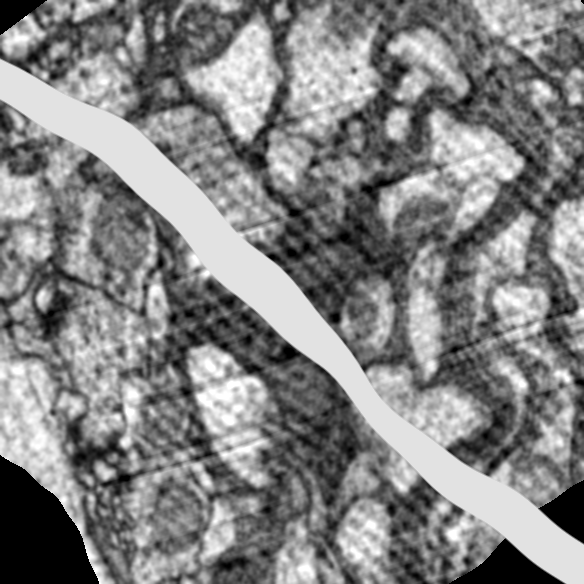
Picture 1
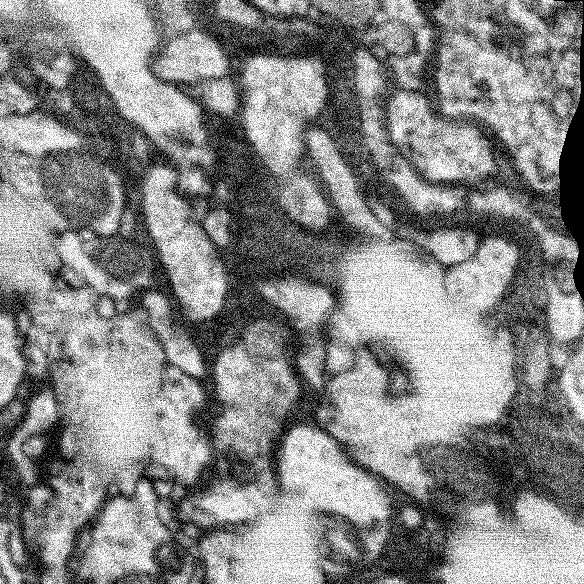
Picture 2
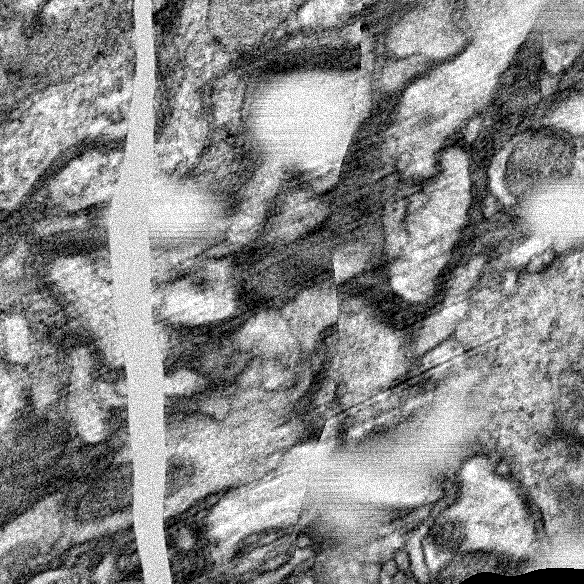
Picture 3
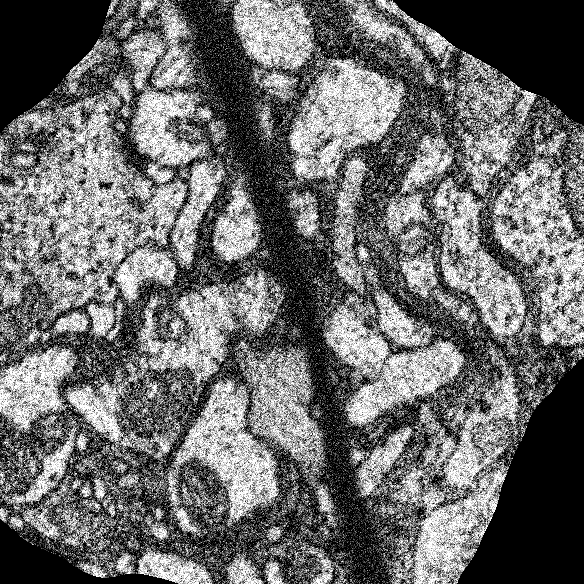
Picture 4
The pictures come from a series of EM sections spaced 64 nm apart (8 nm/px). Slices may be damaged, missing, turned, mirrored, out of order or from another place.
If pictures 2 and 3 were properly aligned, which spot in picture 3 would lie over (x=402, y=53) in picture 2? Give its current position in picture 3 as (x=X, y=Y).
(x=186, y=72)

